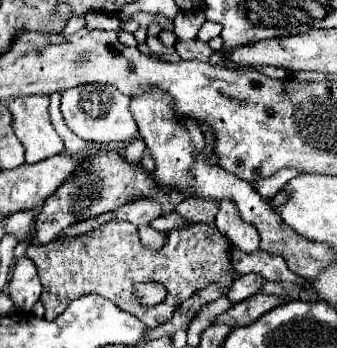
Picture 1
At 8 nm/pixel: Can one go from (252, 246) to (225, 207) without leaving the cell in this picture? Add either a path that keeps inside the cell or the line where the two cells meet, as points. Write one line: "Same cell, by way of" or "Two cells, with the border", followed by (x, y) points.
Same cell, by way of (243, 242), (231, 213)

